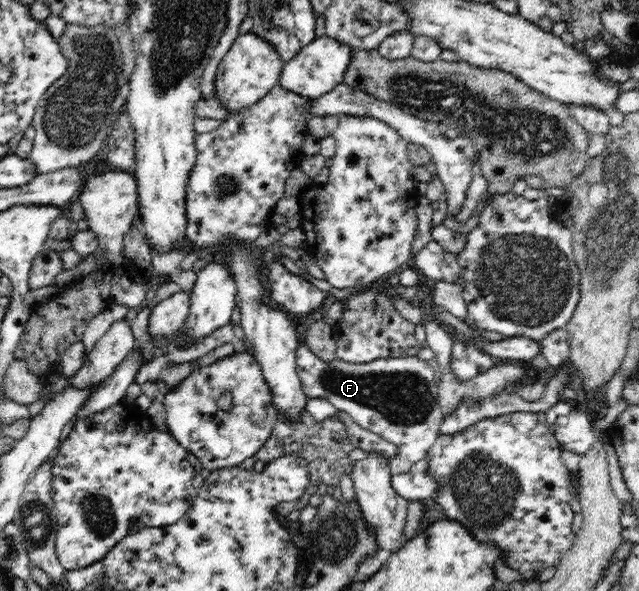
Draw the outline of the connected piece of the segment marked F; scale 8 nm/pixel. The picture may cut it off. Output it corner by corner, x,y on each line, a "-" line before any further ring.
306,345
296,353
297,373
308,398
328,399
356,424
396,445
396,454
388,459
391,475
408,474
410,468
436,442
444,418
438,402
434,368
417,356
379,358
369,363
352,364
338,358
322,361

